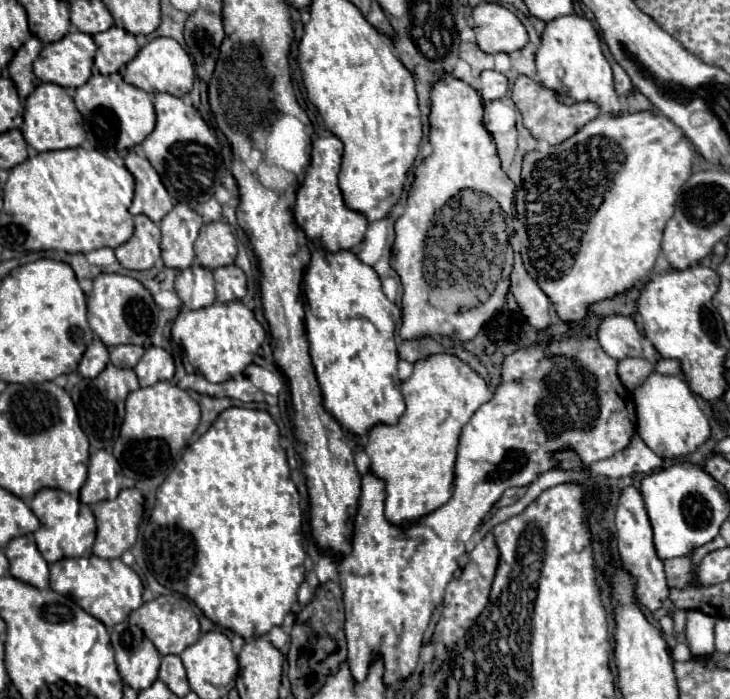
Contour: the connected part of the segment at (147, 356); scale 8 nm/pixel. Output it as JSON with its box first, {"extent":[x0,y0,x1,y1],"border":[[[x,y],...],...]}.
{"extent":[134,347,174,387],"border":[[[148,347],[134,371],[140,379],[140,387],[148,387],[158,381],[170,381],[174,375],[174,359],[160,347]]]}

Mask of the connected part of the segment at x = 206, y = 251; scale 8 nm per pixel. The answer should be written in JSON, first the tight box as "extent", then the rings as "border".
{"extent":[194,221,236,269],"border":[[[224,221],[202,225],[194,243],[196,261],[206,269],[232,265],[236,259],[236,239]]]}

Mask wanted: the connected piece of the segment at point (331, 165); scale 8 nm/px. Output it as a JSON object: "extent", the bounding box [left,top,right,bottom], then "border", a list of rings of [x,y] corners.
{"extent":[294,135,368,251],"border":[[[336,135],[328,137],[318,137],[312,143],[312,161],[306,171],[304,183],[298,189],[296,195],[296,207],[294,207],[294,217],[296,223],[304,229],[308,239],[316,241],[320,247],[326,251],[340,251],[340,249],[356,249],[366,233],[368,219],[346,207],[342,191],[338,187],[338,173],[340,173],[340,163],[342,163],[342,141]]]}

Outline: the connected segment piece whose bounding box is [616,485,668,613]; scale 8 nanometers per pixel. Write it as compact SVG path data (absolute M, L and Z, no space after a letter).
M632 485L624 487L618 497L616 505L616 541L618 541L618 553L624 563L624 567L636 577L636 597L638 601L652 613L662 607L662 603L668 599L668 583L664 577L664 563L658 559L654 543L652 543L652 525L644 507L644 499L640 491Z

